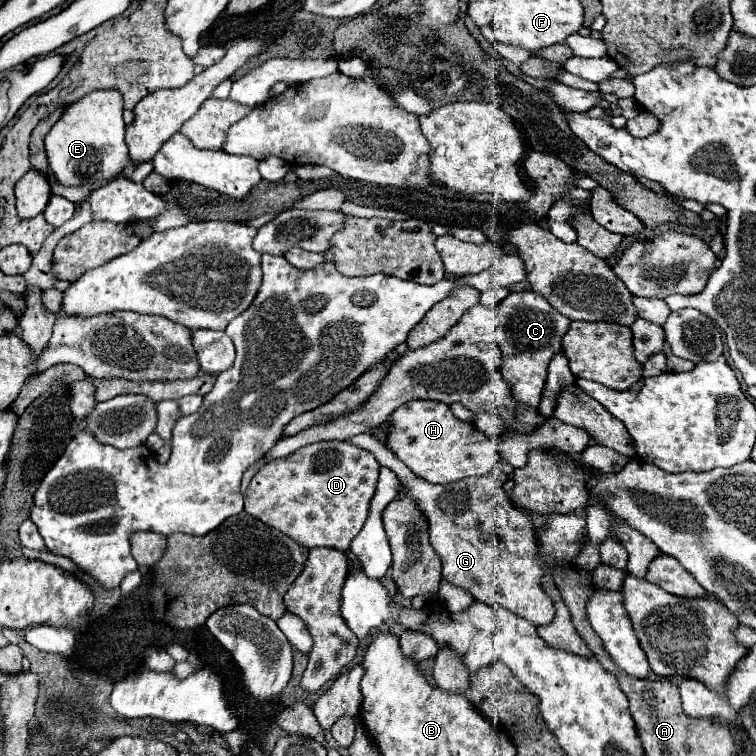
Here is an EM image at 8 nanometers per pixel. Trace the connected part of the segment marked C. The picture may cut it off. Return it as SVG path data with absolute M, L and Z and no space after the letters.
M533 290L511 292L497 306L497 314L499 314L497 344L503 352L501 374L519 402L537 408L547 378L547 366L553 354L561 348L561 338L565 336L571 320L557 312L553 306L549 306L547 300Z

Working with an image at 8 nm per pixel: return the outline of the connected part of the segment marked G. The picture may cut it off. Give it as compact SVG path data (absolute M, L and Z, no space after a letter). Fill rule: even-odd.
M359 434L349 442L369 450L381 466L391 468L399 476L407 496L429 522L429 540L443 562L443 578L449 584L471 592L477 602L505 608L535 626L549 624L555 618L553 600L541 586L545 566L539 560L533 522L527 514L517 510L505 494L503 484L507 482L507 474L489 472L453 484L429 484L397 460L377 436Z

